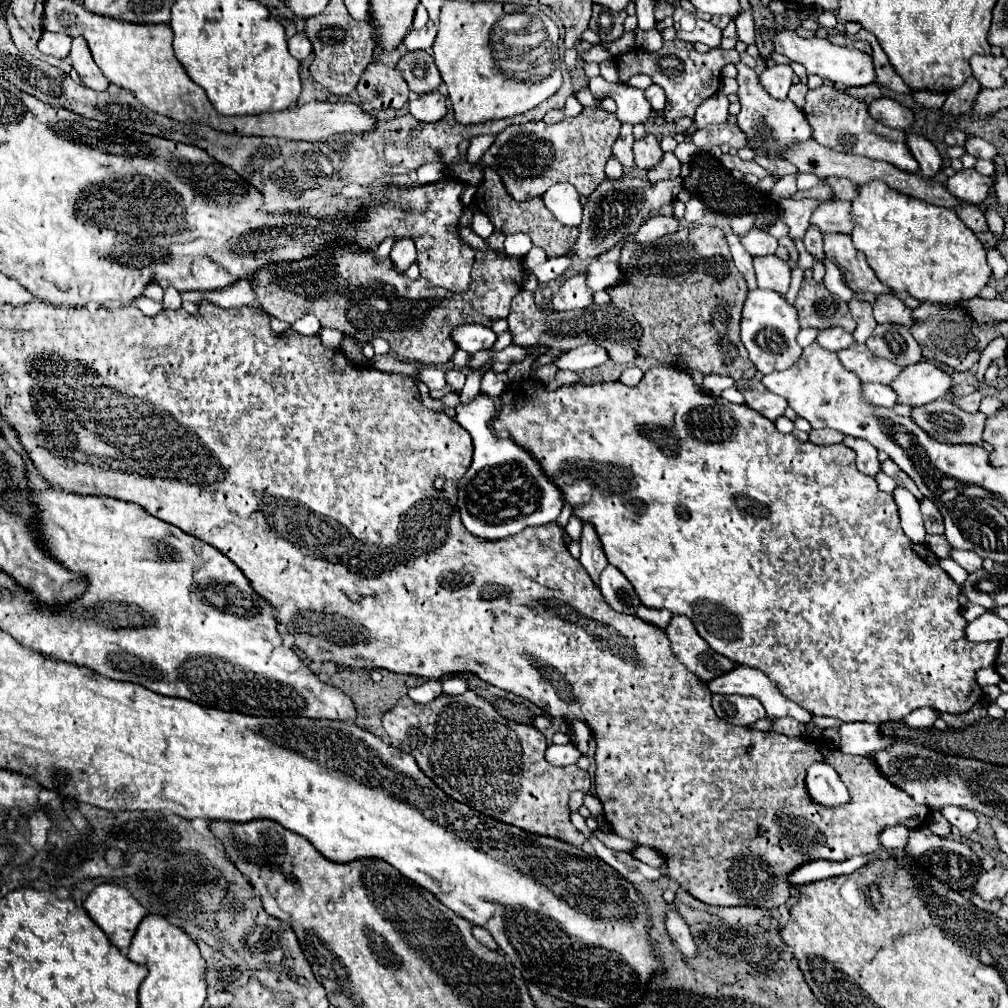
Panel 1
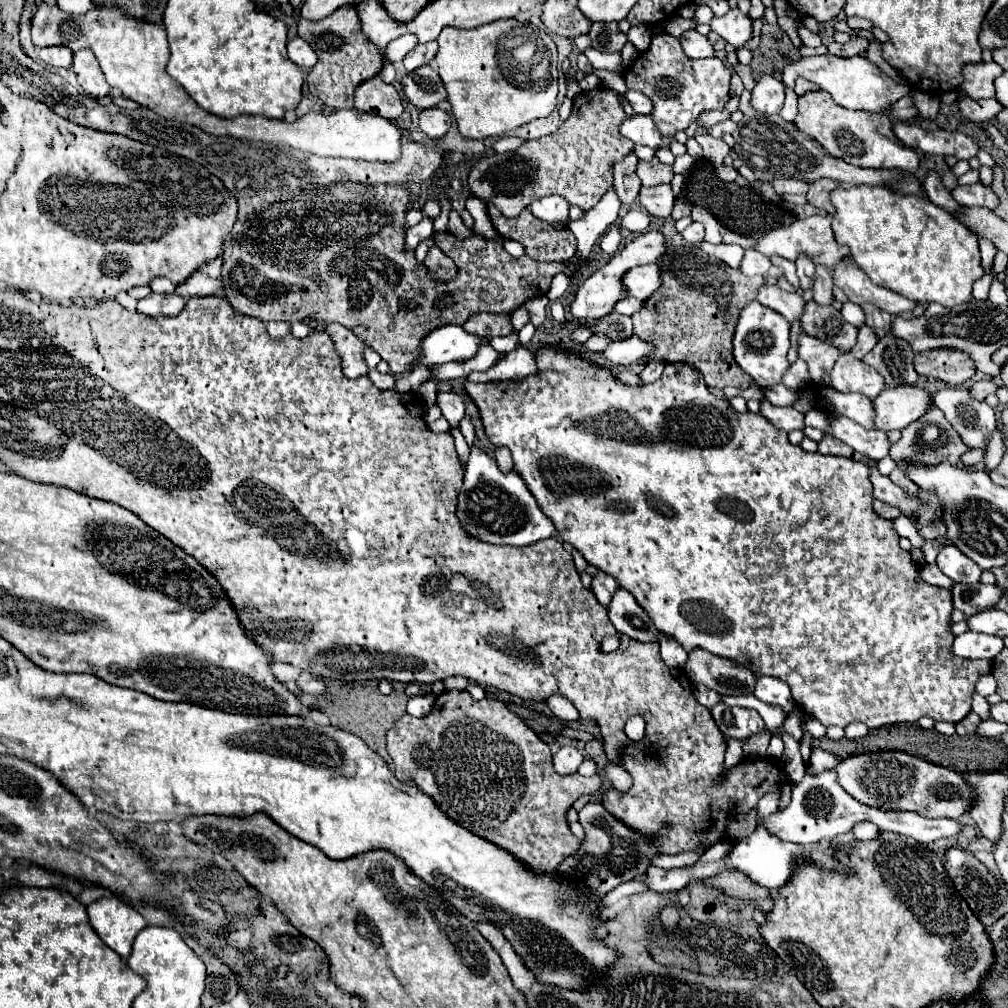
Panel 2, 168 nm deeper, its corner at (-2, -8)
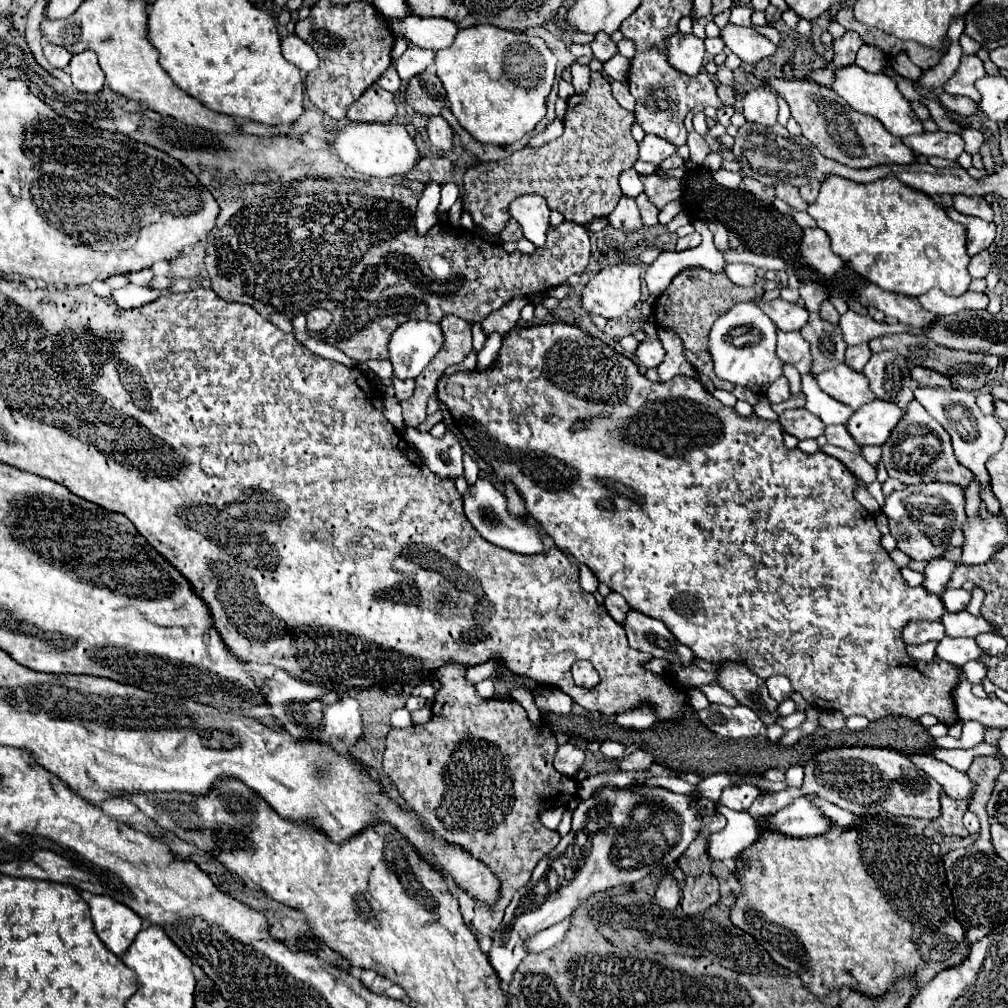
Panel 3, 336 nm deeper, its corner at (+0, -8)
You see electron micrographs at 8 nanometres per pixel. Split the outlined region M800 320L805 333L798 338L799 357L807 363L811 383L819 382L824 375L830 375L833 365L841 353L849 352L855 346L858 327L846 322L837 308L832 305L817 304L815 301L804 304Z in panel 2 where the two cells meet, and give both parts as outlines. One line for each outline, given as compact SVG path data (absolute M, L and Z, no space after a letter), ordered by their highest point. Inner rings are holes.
M809 301L804 304L800 320L805 333L835 345L842 353L849 352L857 343L858 327L846 322L832 305Z
M804 333L799 338L799 357L805 360L811 383L819 382L824 375L830 375L841 350L833 344Z

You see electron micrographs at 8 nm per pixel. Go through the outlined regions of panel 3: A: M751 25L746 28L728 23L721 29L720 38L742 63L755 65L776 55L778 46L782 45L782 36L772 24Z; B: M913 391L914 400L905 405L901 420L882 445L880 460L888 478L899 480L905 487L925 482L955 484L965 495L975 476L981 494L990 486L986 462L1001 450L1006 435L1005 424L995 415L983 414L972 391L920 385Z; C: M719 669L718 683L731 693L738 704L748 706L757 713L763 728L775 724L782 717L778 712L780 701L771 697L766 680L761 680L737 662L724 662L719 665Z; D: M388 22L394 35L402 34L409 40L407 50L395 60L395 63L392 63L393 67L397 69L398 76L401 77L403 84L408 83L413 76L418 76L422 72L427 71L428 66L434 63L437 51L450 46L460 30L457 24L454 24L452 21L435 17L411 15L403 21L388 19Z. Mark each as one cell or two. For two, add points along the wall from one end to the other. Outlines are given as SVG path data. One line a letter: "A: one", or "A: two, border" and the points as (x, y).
A: two, border (751, 27), (754, 27), (762, 35), (766, 36), (777, 47)
B: two, border (914, 399), (946, 431), (950, 437), (956, 459), (973, 475)
C: one
D: two, border (409, 43), (431, 49), (435, 53)

